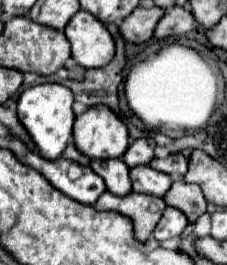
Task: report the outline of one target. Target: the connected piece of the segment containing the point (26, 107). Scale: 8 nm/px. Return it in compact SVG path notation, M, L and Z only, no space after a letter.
M40 84L40 86L26 88L20 94L18 118L30 132L32 140L36 142L40 156L54 160L66 150L68 142L72 142L72 124L74 124L72 104L74 104L74 94L70 88L62 84Z

